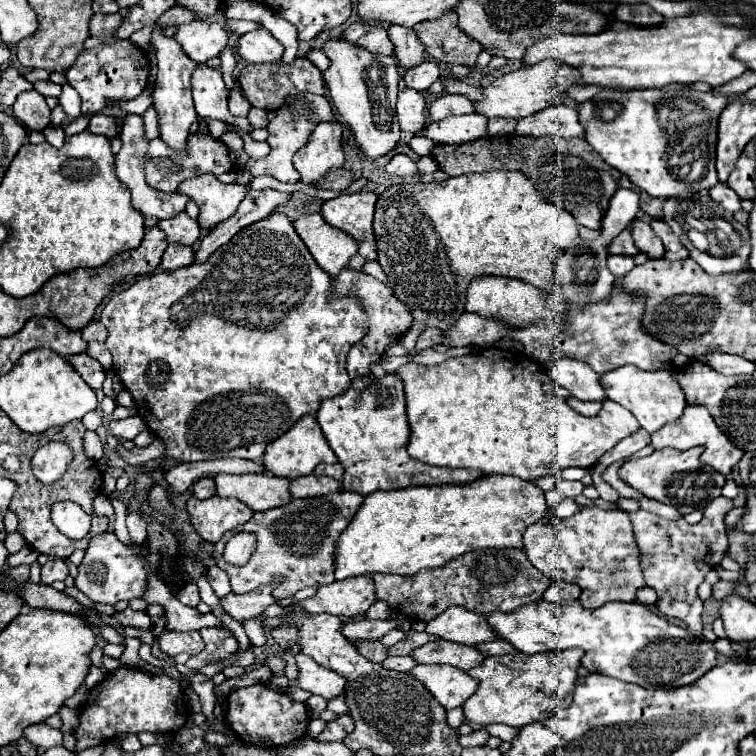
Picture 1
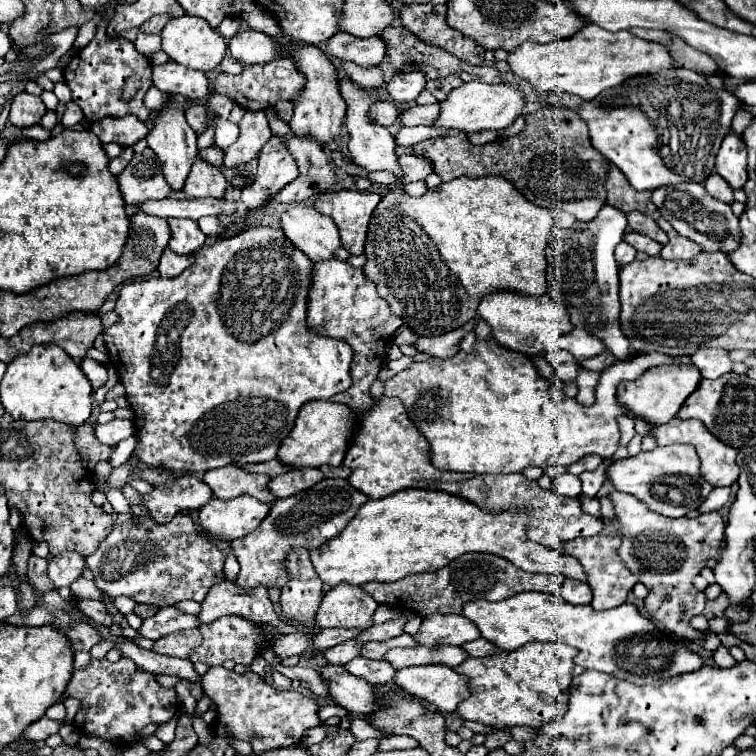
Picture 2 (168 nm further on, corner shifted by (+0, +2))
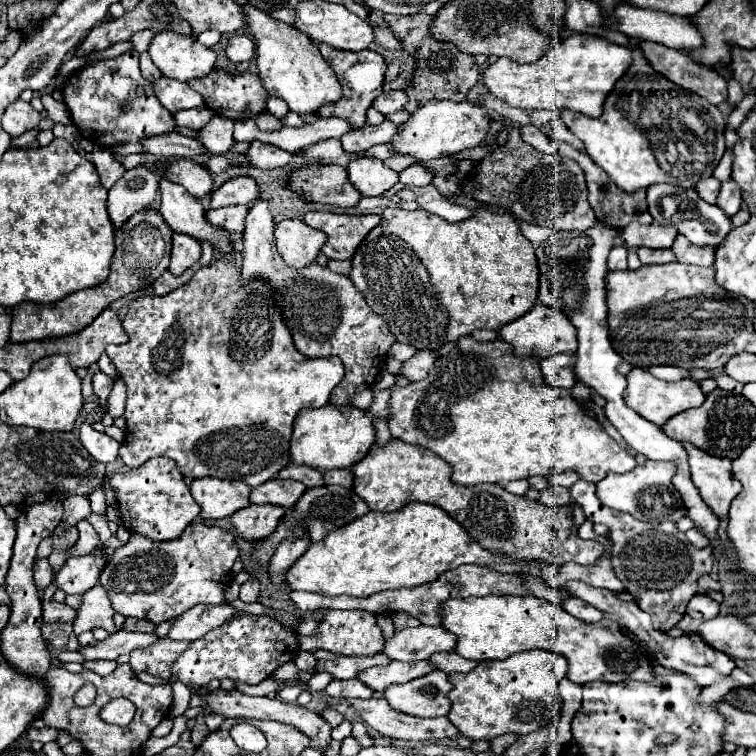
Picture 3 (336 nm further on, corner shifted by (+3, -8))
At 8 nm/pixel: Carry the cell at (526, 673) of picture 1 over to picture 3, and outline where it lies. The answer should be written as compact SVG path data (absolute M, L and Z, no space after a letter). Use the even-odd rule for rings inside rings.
M535 649L515 653L505 661L481 661L469 673L453 673L449 681L453 689L449 699L453 703L449 721L469 739L495 739L499 735L529 735L545 727L561 713L559 681L567 675L567 659L563 655Z

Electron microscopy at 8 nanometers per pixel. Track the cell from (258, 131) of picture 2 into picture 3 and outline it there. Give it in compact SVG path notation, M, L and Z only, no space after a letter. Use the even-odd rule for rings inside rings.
M253 139L249 143L249 149L245 153L239 153L237 159L241 163L247 163L247 165L253 165L259 169L277 169L277 167L289 165L295 159L295 155L291 155L271 143L261 143L261 141Z

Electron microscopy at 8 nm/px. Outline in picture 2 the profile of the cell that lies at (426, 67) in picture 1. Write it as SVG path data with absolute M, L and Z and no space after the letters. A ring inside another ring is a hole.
M414 71L414 73L396 73L386 83L386 91L392 97L392 101L410 103L420 95L424 85L426 85L424 73L418 73L418 71Z

